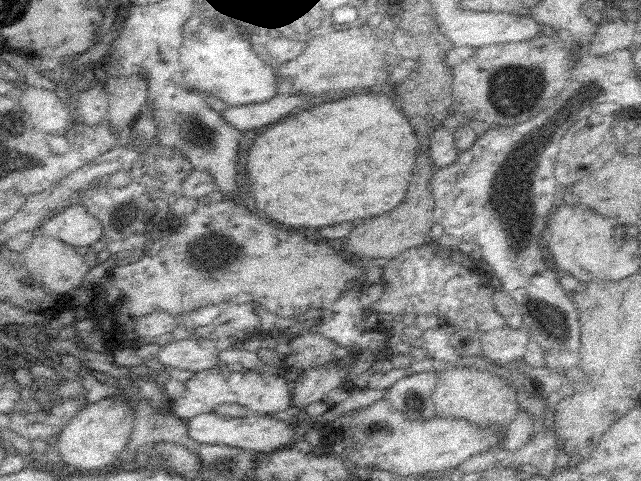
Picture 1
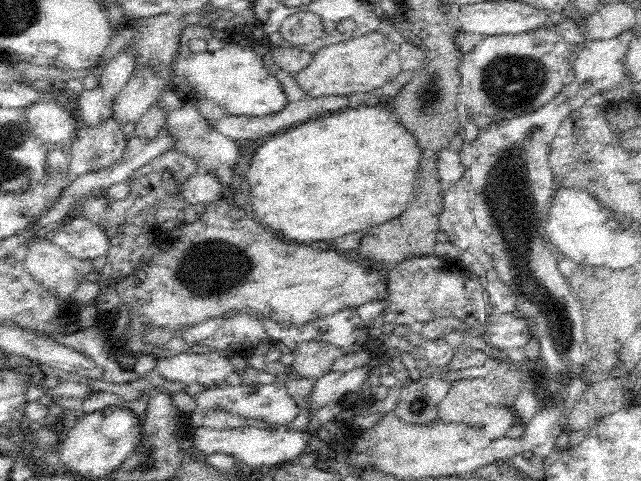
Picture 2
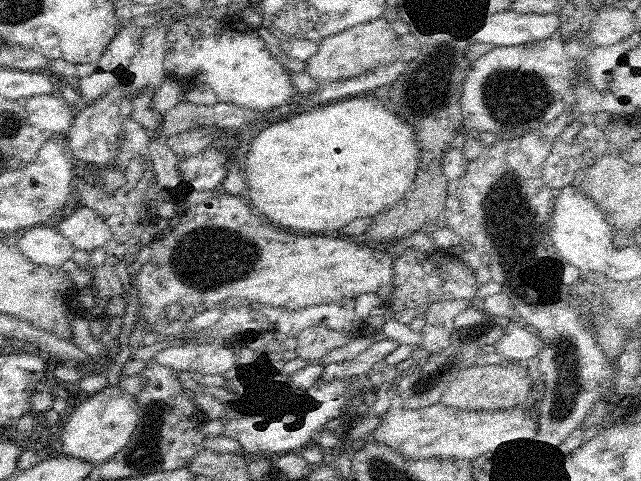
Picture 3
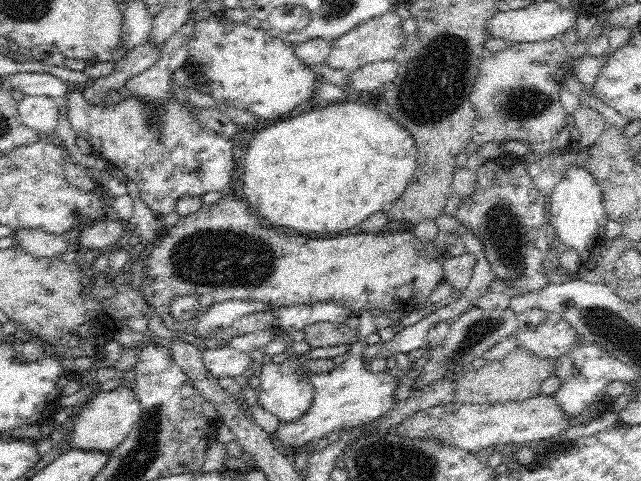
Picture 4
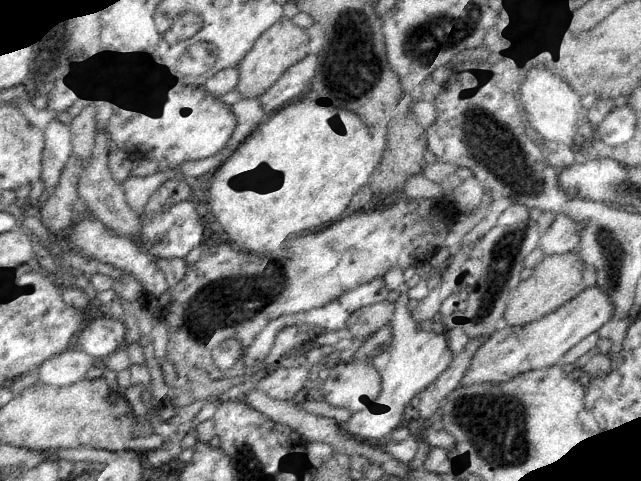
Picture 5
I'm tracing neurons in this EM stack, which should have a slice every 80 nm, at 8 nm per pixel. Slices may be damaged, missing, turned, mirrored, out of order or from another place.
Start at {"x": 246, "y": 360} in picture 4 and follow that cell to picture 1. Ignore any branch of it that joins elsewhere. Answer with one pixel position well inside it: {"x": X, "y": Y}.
{"x": 195, "y": 355}

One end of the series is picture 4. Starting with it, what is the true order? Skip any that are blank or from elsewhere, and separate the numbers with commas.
4, 5, 3, 2, 1

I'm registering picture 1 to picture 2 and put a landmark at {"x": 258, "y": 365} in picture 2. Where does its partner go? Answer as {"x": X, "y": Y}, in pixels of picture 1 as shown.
{"x": 257, "y": 354}

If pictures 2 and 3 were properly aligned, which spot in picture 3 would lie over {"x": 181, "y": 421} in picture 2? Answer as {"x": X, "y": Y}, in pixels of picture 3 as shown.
{"x": 180, "y": 410}

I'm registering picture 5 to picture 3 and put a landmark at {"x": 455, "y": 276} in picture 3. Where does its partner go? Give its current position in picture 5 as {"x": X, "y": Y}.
{"x": 464, "y": 208}

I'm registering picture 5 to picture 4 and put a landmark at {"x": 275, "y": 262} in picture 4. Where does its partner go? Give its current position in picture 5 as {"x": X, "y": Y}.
{"x": 294, "y": 270}

